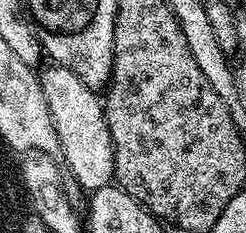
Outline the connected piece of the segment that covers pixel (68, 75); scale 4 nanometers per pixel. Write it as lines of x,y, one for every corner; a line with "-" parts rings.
56,63
42,68
39,76
43,95
51,107
51,119
55,123
55,131
61,144
60,156
65,157
64,168
85,188
92,191
99,187
114,184
113,175
113,144
111,131
107,127
105,106
102,98
75,71

